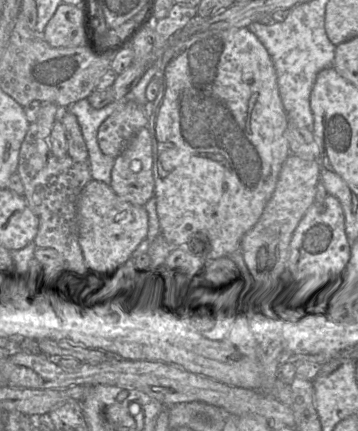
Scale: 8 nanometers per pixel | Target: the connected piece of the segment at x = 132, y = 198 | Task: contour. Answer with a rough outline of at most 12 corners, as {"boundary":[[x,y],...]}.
{"boundary":[[146,127],[115,158],[110,187],[144,208],[154,196]]}

